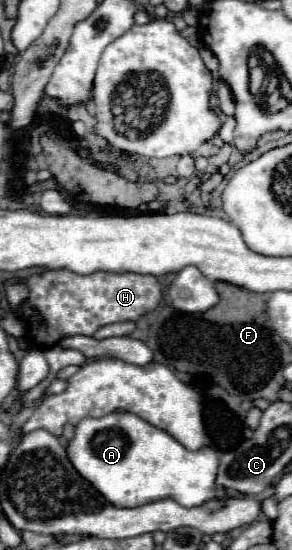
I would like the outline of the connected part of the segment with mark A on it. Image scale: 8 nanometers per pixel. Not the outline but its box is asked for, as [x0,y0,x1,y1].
[66,412,226,506]

